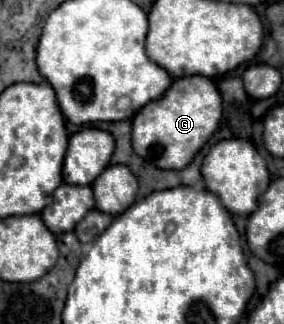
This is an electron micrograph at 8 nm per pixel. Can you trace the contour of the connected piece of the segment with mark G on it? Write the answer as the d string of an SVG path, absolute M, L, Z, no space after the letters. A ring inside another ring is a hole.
M202 75L176 79L162 99L142 107L132 117L132 147L144 161L160 169L184 169L212 137L222 119L222 97L216 85ZM190 145L190 155L188 155Z

